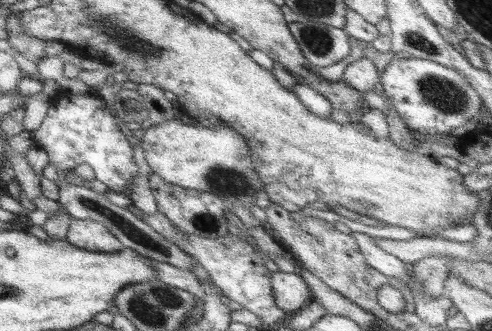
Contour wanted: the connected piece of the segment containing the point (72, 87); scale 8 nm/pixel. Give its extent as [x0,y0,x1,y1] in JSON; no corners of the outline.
[37,55,97,95]

